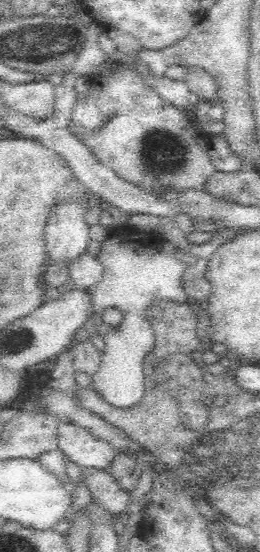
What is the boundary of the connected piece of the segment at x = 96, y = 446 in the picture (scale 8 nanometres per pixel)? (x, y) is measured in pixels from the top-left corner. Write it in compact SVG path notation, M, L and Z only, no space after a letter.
M62 421L58 429L58 449L66 455L66 461L72 461L82 469L108 469L118 455L116 447L108 441L100 441L86 427L66 421Z

